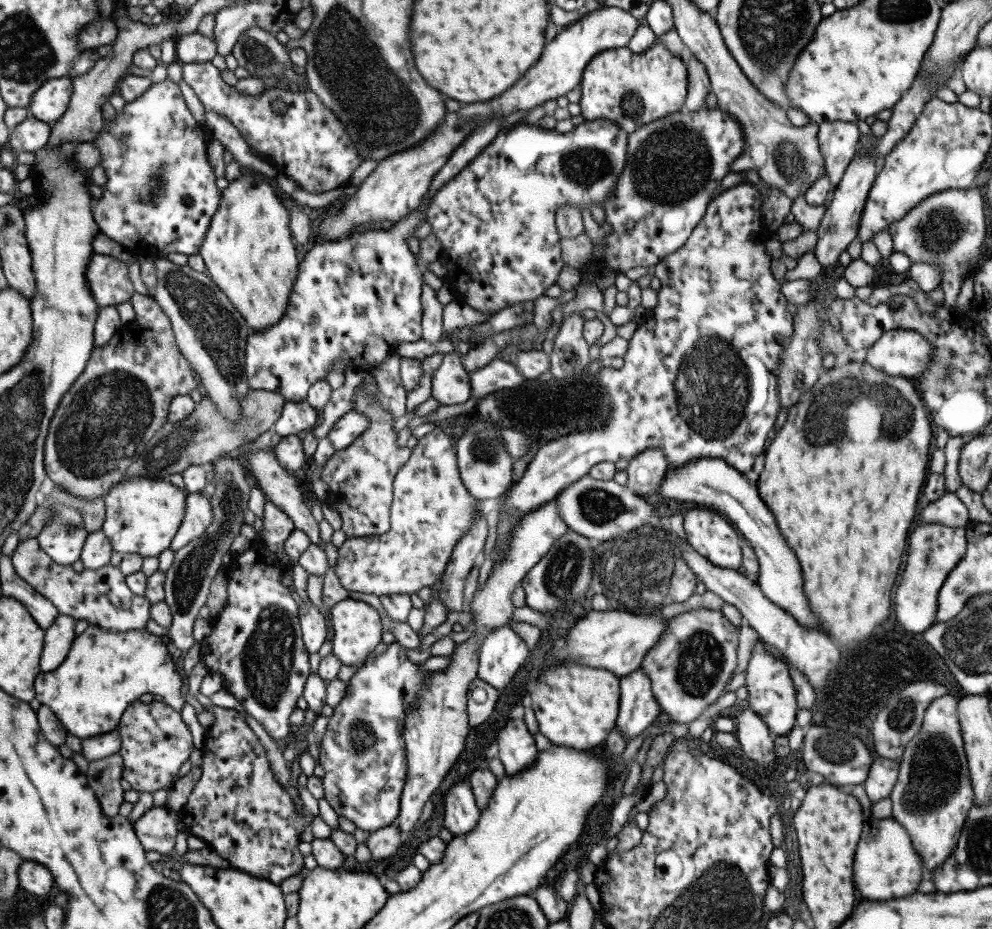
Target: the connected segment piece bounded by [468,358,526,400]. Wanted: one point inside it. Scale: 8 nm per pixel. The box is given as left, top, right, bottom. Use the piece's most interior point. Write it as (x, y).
(496, 374)

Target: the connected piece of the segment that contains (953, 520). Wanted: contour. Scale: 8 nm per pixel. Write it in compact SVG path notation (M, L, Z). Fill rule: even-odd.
M946 492L935 502L928 503L921 512L921 523L937 522L945 526L964 527L968 524L966 506L954 493Z

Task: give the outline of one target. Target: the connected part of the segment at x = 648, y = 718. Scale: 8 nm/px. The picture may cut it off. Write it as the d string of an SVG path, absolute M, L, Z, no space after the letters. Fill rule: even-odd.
M639 669L619 678L617 726L627 736L637 736L657 718L660 706L652 697L649 677Z

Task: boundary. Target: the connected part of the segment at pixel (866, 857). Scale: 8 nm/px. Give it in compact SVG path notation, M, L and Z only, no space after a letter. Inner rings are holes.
M891 818L867 820L853 858L852 882L863 898L889 900L916 892L922 880L922 864L919 855L912 850L906 830Z

